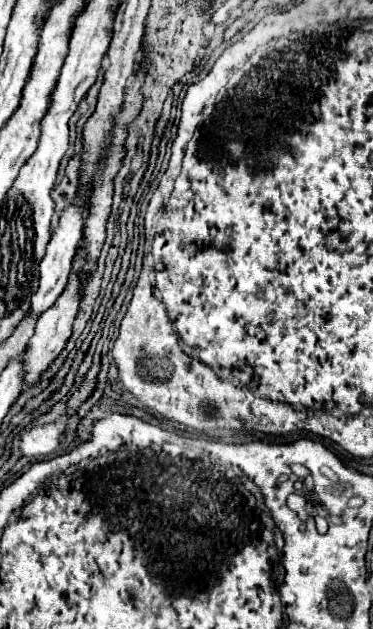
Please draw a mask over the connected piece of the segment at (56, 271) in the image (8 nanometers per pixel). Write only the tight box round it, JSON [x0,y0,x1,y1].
[26,196,82,316]

